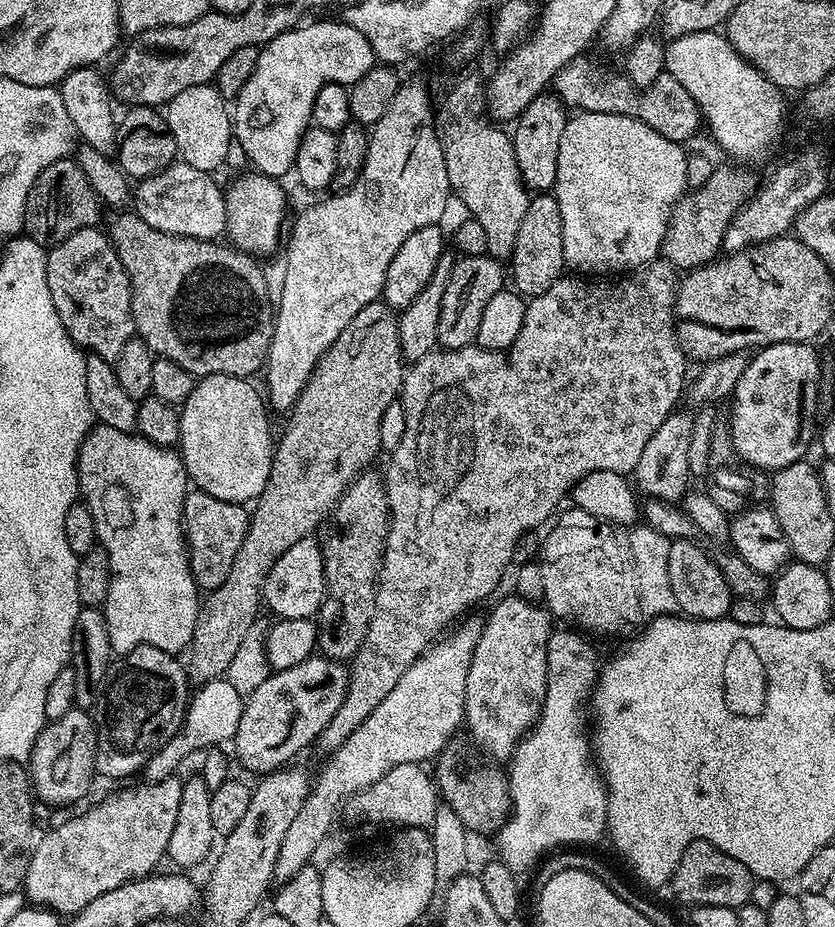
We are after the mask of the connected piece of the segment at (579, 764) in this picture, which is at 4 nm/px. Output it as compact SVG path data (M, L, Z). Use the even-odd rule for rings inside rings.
M556 630L548 637L548 689L544 705L531 732L516 747L510 761L512 772L507 773L512 811L508 821L495 833L494 840L500 851L497 852L498 858L517 874L523 874L527 868L534 867L540 855L543 857L561 846L592 844L606 832L608 787L604 785L604 777L594 763L594 748L590 743L590 716L584 713L584 699L593 695L598 679L598 663L591 642L583 640L584 636L579 631L570 631Z

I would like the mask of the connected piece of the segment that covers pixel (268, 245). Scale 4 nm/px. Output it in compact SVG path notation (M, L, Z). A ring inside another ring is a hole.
M248 170L245 176L238 177L229 188L226 188L224 192L226 236L231 247L249 254L261 254L260 252L274 251L276 243L279 240L281 243L282 233L286 228L284 211L288 208L288 200L284 197L284 188L280 184L283 183L279 179Z

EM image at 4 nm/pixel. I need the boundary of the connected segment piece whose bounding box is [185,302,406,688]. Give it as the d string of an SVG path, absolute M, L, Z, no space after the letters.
M383 302L362 306L362 310L354 314L350 326L346 326L346 330L338 334L338 338L318 361L302 394L290 410L286 428L281 438L279 435L273 449L270 478L251 509L246 538L242 540L238 554L235 555L226 581L203 599L196 616L194 634L186 654L188 660L186 659L185 663L185 672L191 687L200 687L225 675L244 636L258 620L258 610L262 608L263 587L274 563L296 542L317 531L320 522L329 517L330 506L335 505L349 484L371 465L368 463L372 460L372 452L380 452L380 415L382 410L386 410L386 406L397 403L399 396L396 395L404 384L406 361L400 349L397 321L397 313Z

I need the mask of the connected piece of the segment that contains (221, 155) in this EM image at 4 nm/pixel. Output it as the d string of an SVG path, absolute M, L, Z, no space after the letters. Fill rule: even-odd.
M199 84L182 90L165 105L164 117L174 135L177 155L183 163L210 174L227 161L234 142L231 113L227 100L217 91L215 85Z

